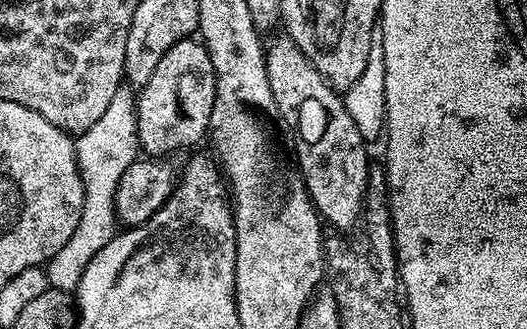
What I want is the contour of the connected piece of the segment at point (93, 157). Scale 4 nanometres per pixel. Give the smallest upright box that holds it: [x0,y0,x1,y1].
[75,86,138,235]

